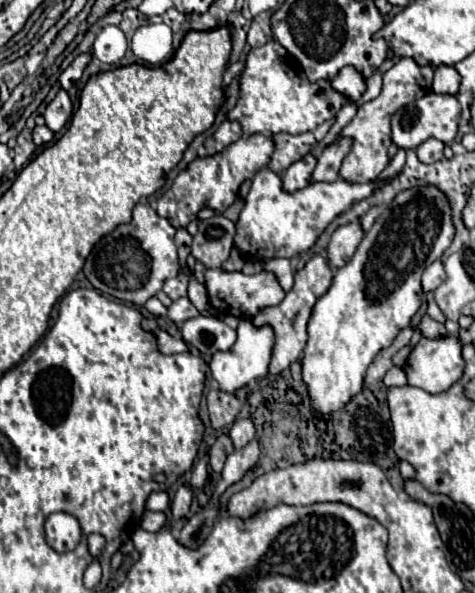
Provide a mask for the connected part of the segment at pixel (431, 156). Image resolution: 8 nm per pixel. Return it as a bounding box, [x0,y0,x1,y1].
[416,139,444,163]

